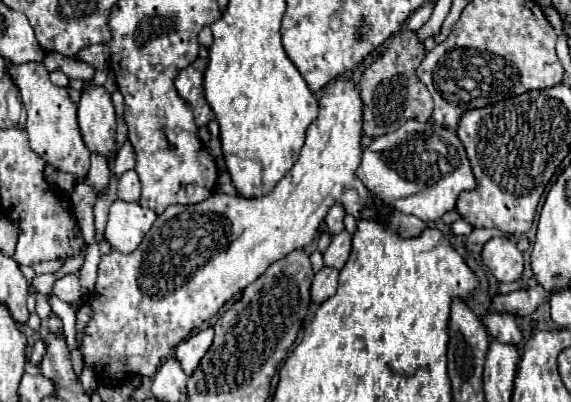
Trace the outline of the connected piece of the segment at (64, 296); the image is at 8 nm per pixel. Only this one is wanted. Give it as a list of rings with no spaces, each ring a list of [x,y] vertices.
[[[65,275],[63,279],[59,279],[53,287],[53,295],[57,295],[61,301],[69,303],[69,305],[77,305],[77,301],[81,299],[81,283],[77,275]]]

